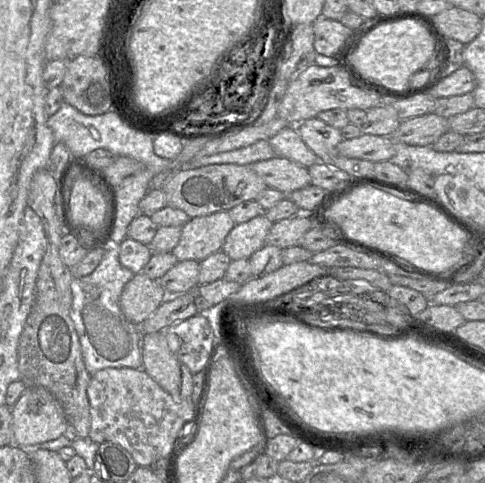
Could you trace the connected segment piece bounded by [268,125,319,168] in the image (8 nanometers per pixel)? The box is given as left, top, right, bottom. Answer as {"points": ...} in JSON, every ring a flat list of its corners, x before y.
{"points":[[286,126,268,142,277,157,287,158,306,168,319,161,317,155,302,140,296,126]]}

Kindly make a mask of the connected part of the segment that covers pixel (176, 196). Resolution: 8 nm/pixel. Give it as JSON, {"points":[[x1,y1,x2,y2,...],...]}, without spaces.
{"points":[[216,164,181,170,162,189,167,197,167,206,183,210,191,219,229,211,244,201,255,200,266,188,263,179,249,165]]}

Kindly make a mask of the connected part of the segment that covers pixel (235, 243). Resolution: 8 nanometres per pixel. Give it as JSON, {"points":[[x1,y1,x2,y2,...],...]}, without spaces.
{"points":[[263,213,251,220,235,224,227,235,221,250,233,261,249,259,266,244,266,237,273,226]]}

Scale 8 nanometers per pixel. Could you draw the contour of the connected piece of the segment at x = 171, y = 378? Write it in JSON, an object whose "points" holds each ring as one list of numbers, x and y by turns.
{"points":[[163,331,143,334,143,370,176,401,191,400,192,373,170,350]]}

